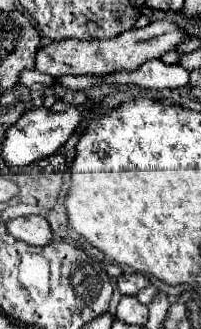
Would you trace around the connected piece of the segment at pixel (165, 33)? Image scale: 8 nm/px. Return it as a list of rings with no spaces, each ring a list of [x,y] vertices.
[[[155,21],[143,29],[131,29],[111,39],[93,39],[93,41],[79,41],[79,39],[65,39],[53,41],[49,45],[39,47],[37,51],[37,65],[35,69],[47,75],[107,75],[117,69],[137,69],[149,59],[159,59],[163,53],[173,51],[177,43],[185,41],[185,33],[171,21]]]

